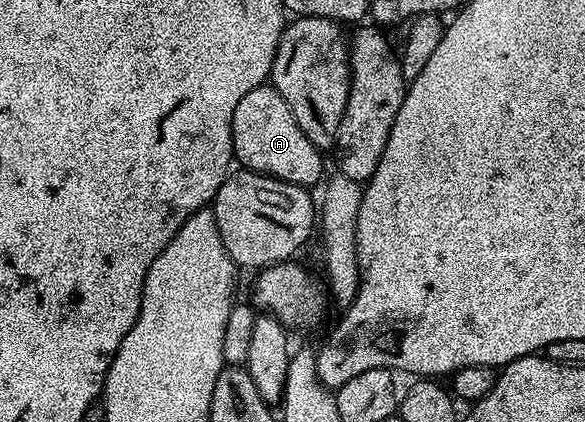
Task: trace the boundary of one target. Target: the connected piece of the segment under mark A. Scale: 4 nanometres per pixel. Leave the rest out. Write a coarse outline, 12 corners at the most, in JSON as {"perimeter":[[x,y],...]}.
{"perimeter":[[266,83],[239,99],[233,156],[313,187],[322,150]]}

